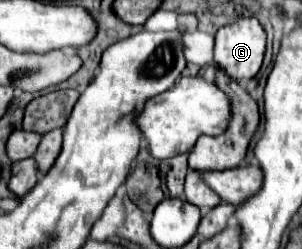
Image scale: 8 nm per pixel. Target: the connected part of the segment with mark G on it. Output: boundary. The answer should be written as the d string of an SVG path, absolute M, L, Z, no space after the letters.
M238 17L216 33L214 65L224 69L236 81L252 79L264 59L266 31L260 21L252 17Z

